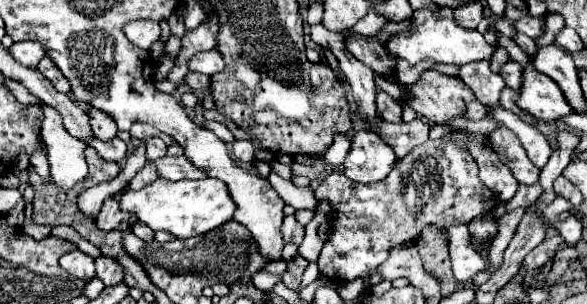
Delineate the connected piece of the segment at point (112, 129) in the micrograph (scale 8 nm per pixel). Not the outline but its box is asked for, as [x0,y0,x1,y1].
[86,108,118,142]

